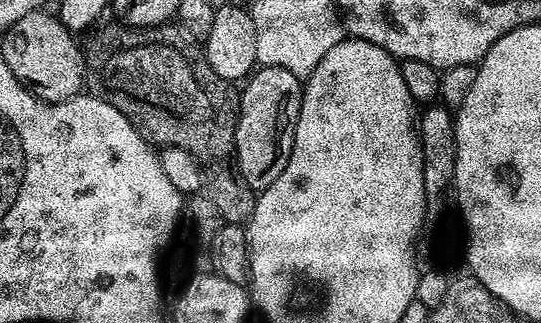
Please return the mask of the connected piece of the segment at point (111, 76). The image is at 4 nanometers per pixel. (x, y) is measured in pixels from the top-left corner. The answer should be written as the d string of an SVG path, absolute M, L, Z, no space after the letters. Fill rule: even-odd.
M125 23L110 25L100 30L98 37L91 39L90 46L85 46L84 81L93 96L112 103L116 111L123 113L143 139L158 143L163 137L167 146L180 147L202 162L204 193L216 207L219 218L226 223L245 223L250 220L256 193L239 177L235 162L231 160L234 157L234 132L238 122L236 93L230 90L233 88L227 81L212 71L205 52L193 44L197 45L174 23L149 27L135 27Z

